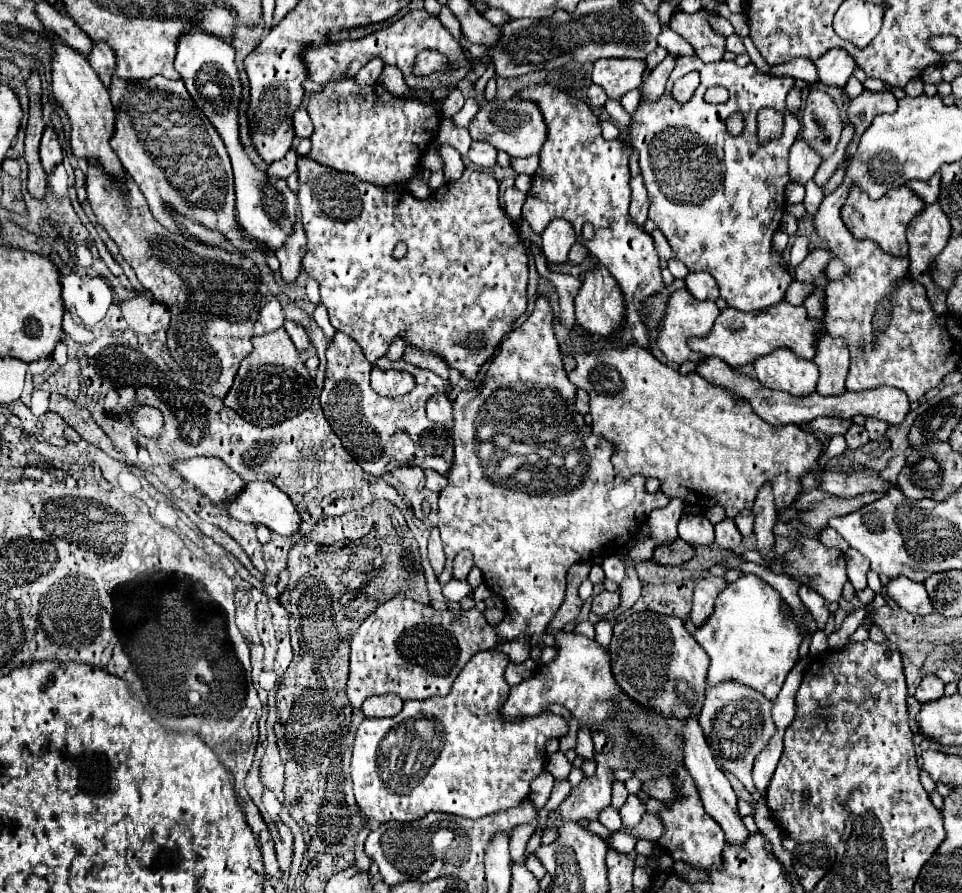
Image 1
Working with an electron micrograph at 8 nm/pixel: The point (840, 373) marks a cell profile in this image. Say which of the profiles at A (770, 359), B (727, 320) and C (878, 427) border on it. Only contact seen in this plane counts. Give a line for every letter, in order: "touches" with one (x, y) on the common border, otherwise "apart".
A: touches (818, 373)
B: touches (814, 343)
C: apart

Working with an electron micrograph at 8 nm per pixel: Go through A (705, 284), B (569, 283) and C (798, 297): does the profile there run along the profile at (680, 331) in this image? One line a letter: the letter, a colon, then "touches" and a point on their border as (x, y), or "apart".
A: touches (698, 299)
B: apart
C: apart

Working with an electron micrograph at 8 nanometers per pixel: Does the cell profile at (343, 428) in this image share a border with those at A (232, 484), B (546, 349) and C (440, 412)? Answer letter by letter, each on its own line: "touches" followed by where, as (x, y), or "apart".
A: apart
B: touches (453, 451)
C: touches (427, 412)

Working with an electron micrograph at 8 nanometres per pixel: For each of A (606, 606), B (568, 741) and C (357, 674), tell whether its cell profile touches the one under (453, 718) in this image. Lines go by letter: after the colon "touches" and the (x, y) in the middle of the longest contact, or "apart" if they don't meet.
A: apart
B: touches (566, 732)
C: touches (453, 680)

